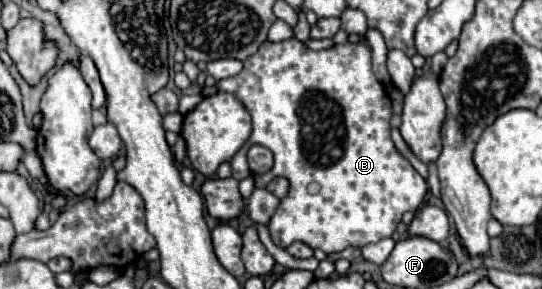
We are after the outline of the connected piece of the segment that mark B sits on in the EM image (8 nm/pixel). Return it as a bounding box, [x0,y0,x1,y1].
[217,38,427,254]

